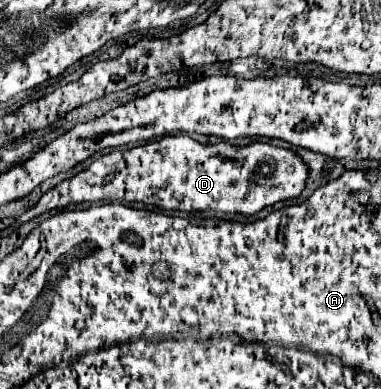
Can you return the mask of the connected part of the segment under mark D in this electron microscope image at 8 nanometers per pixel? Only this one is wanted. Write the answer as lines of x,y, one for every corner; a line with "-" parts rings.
185,134
163,136
155,142
147,142
147,144
129,148
125,152
113,150
113,152
97,158
87,170
75,174
73,178
63,180
61,184
57,184
49,192
45,192
39,198
39,202
23,214
23,222
31,220
35,216
41,216
45,212
51,212
51,210
63,210
63,208
77,204
77,202
91,202
93,204
93,202
101,202
101,200
139,202
145,206
157,206
161,210
183,210
183,212
219,210
225,214
239,212
239,214
251,216
251,214
263,210
265,206
273,206
277,202
299,196
301,190
305,188
305,180
307,180
307,166
289,148
271,146
265,142
253,142
247,146
231,146
229,142
202,144
185,136

